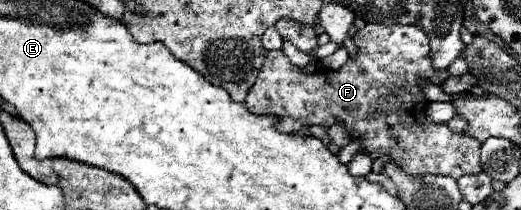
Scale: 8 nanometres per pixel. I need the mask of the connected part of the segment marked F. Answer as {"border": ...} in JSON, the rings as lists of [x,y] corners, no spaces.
{"border":[[[371,23],[365,25],[365,29],[357,31],[355,43],[361,49],[361,53],[355,59],[349,59],[339,71],[317,71],[313,75],[303,73],[303,69],[295,67],[283,51],[269,51],[265,55],[265,63],[259,69],[259,77],[255,85],[249,89],[245,107],[255,115],[275,115],[279,117],[279,131],[283,133],[295,133],[301,131],[301,127],[321,125],[329,129],[335,123],[341,123],[345,131],[351,135],[351,139],[358,139],[361,143],[361,151],[369,151],[373,159],[379,159],[383,155],[389,157],[391,163],[399,165],[407,175],[449,175],[453,179],[459,179],[463,175],[479,173],[481,161],[479,161],[479,149],[481,143],[477,139],[471,139],[469,135],[453,133],[447,123],[435,123],[427,115],[429,101],[423,97],[423,81],[431,81],[435,85],[443,85],[443,81],[449,77],[445,71],[435,71],[431,63],[431,47],[427,35],[417,25],[379,25]]]}

